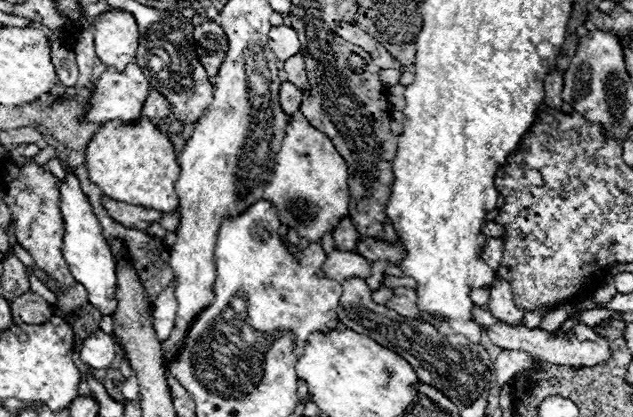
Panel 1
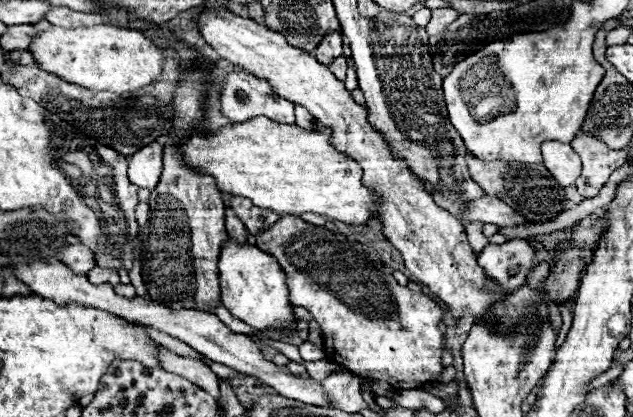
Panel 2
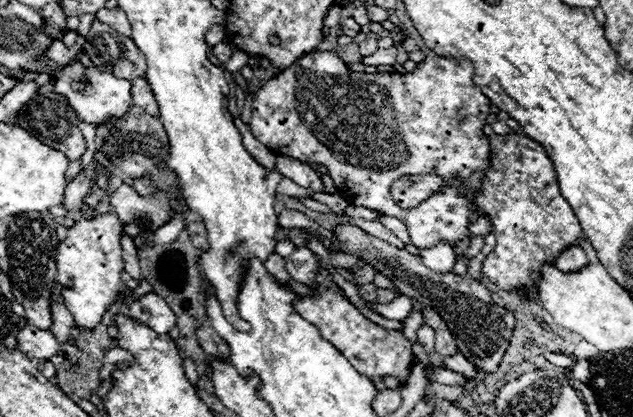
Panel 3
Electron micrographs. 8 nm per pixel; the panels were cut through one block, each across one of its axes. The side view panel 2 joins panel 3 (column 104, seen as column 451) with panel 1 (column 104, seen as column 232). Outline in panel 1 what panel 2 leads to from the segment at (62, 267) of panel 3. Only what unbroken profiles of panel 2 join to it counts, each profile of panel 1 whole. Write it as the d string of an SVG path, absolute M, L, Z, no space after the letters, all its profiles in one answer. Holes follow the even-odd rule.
M110 10L98 16L94 22L94 48L102 64L114 66L124 72L130 62L134 62L138 46L138 24L132 14Z

